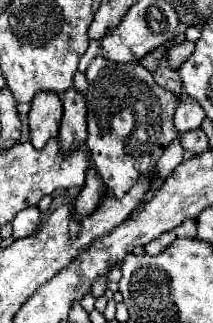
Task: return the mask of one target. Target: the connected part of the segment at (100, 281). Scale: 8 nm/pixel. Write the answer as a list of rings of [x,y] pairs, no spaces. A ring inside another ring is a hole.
[[[104,272],[104,274],[100,274],[94,282],[92,282],[92,288],[90,288],[90,294],[94,296],[94,298],[100,298],[100,296],[104,296],[104,292],[106,292],[106,288],[108,288],[108,272]]]

